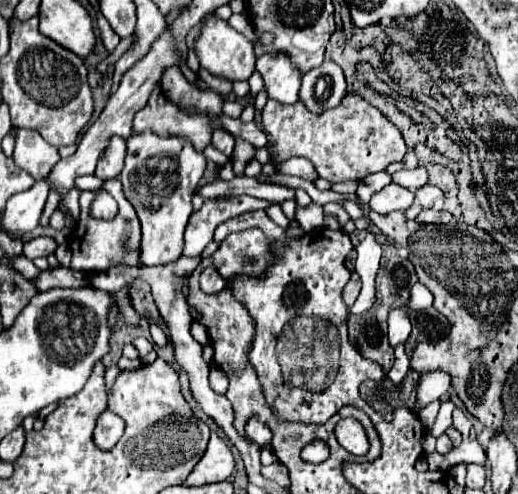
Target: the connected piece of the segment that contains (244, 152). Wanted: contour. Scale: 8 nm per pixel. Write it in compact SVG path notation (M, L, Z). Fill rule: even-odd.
M233 136L233 138L235 138L235 150L233 150L233 156L231 156L233 166L235 166L233 170L235 170L237 176L241 176L241 174L243 174L243 168L245 168L245 164L247 164L247 160L253 156L253 146L251 146L249 142L237 138L237 136Z

